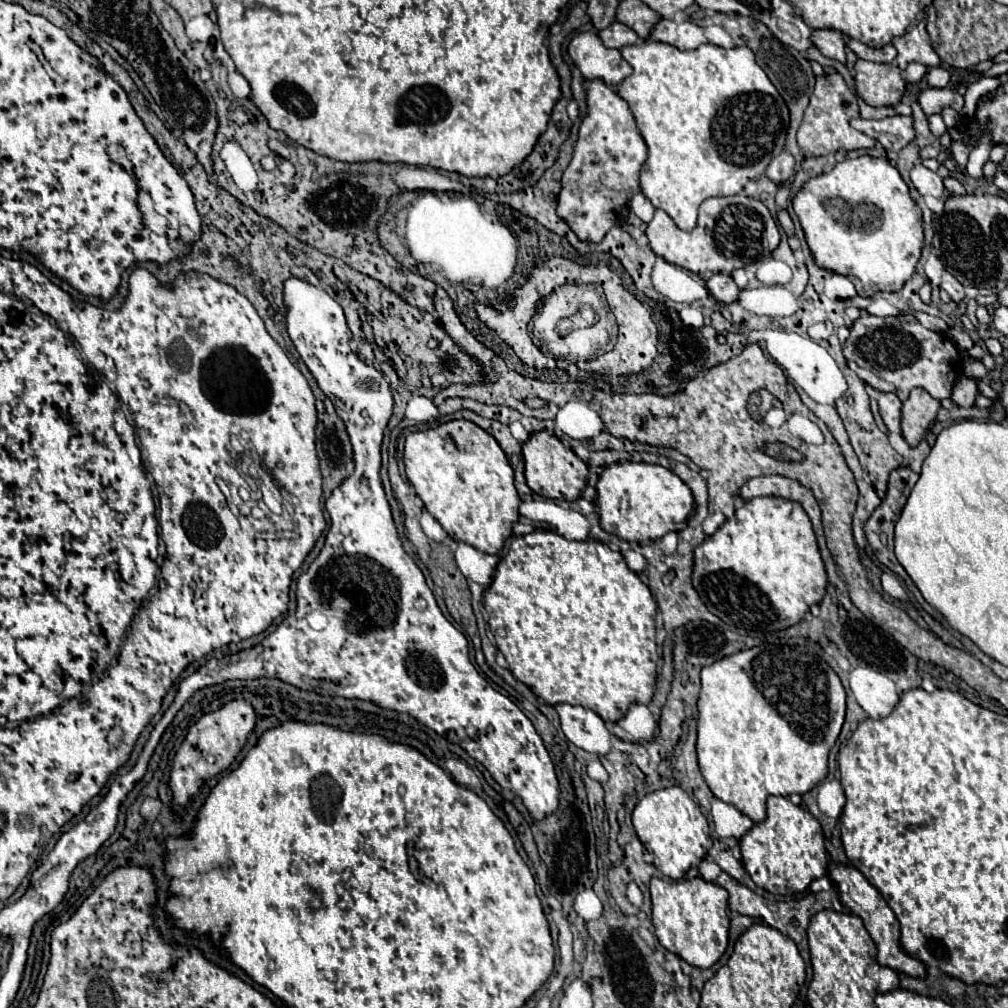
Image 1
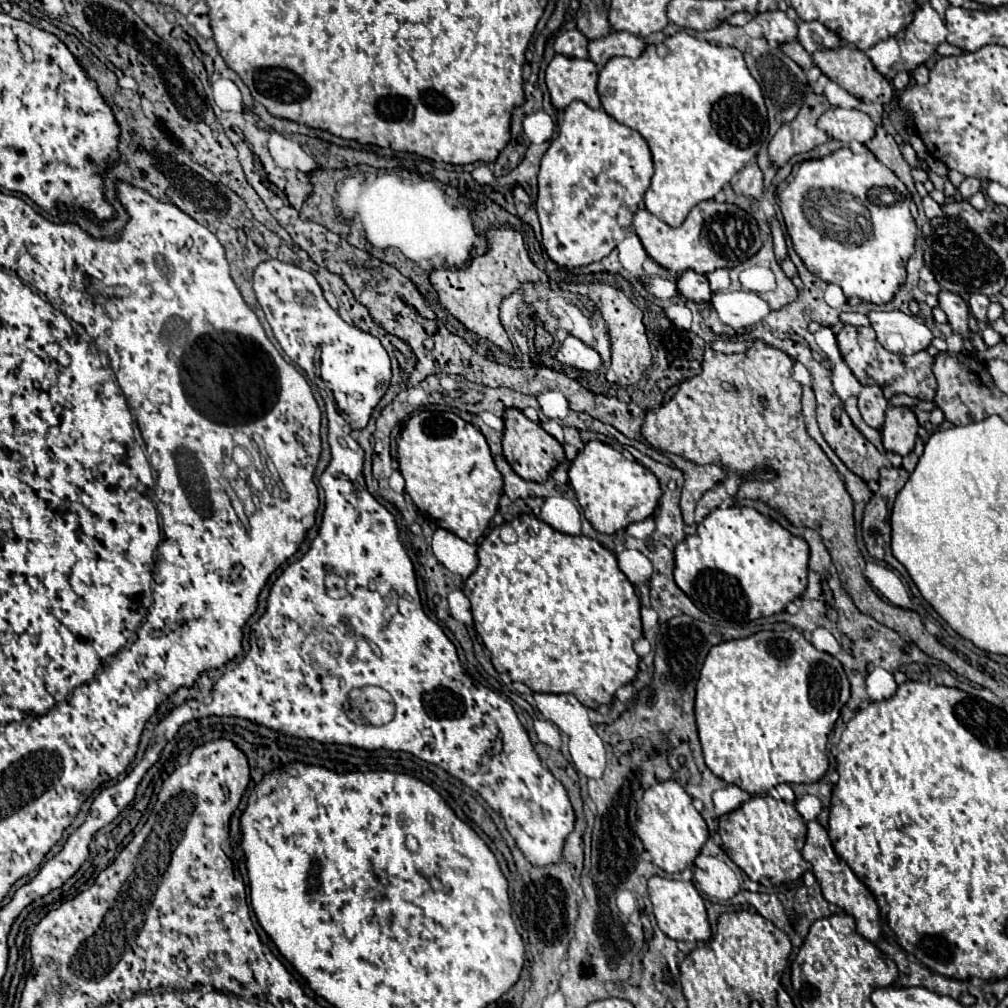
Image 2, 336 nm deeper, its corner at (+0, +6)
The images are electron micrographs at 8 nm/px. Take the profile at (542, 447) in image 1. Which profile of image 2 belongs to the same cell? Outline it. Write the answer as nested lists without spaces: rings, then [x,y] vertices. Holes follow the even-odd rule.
[[[506,409],[504,413],[504,435],[502,435],[502,449],[504,457],[510,463],[510,467],[526,481],[546,481],[548,475],[554,471],[554,467],[566,459],[562,445],[548,435],[538,423],[530,421],[522,411],[518,409]]]

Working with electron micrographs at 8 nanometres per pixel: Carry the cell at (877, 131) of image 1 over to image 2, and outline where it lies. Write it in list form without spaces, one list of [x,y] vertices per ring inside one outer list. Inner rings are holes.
[[[828,109],[816,123],[830,139],[850,143],[850,141],[860,141],[866,143],[876,135],[876,125],[874,121],[858,111],[858,109]]]

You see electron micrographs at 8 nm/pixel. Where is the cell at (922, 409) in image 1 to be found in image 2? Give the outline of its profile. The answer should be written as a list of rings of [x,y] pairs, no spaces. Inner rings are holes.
[[[888,407],[886,421],[882,425],[882,443],[886,451],[906,455],[914,449],[918,421],[908,407]]]

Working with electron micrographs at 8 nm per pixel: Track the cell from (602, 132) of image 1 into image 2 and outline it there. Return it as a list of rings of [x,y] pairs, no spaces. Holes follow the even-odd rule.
[[[572,101],[562,115],[556,139],[542,157],[538,173],[536,213],[542,225],[542,245],[548,257],[560,267],[584,267],[600,261],[632,233],[632,217],[652,179],[652,155],[640,133],[614,121],[604,109],[590,109],[582,101]]]

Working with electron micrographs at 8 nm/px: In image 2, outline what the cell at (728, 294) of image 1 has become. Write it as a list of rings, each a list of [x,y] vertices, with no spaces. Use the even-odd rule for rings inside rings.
[[[684,271],[678,279],[676,279],[676,287],[680,297],[694,301],[694,303],[702,303],[708,301],[712,297],[712,291],[708,287],[708,279],[696,271]]]

